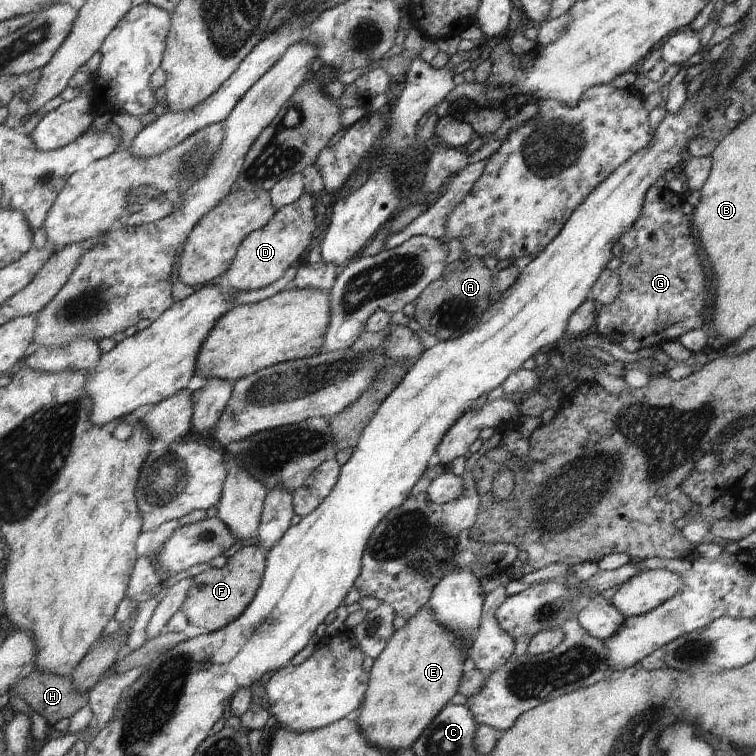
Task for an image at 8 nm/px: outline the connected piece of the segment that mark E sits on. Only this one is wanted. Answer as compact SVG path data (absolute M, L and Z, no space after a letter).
M428 605L421 608L417 616L396 632L369 673L368 692L356 720L365 740L389 752L411 750L451 698L460 693L464 668L470 657L465 642L447 630Z

